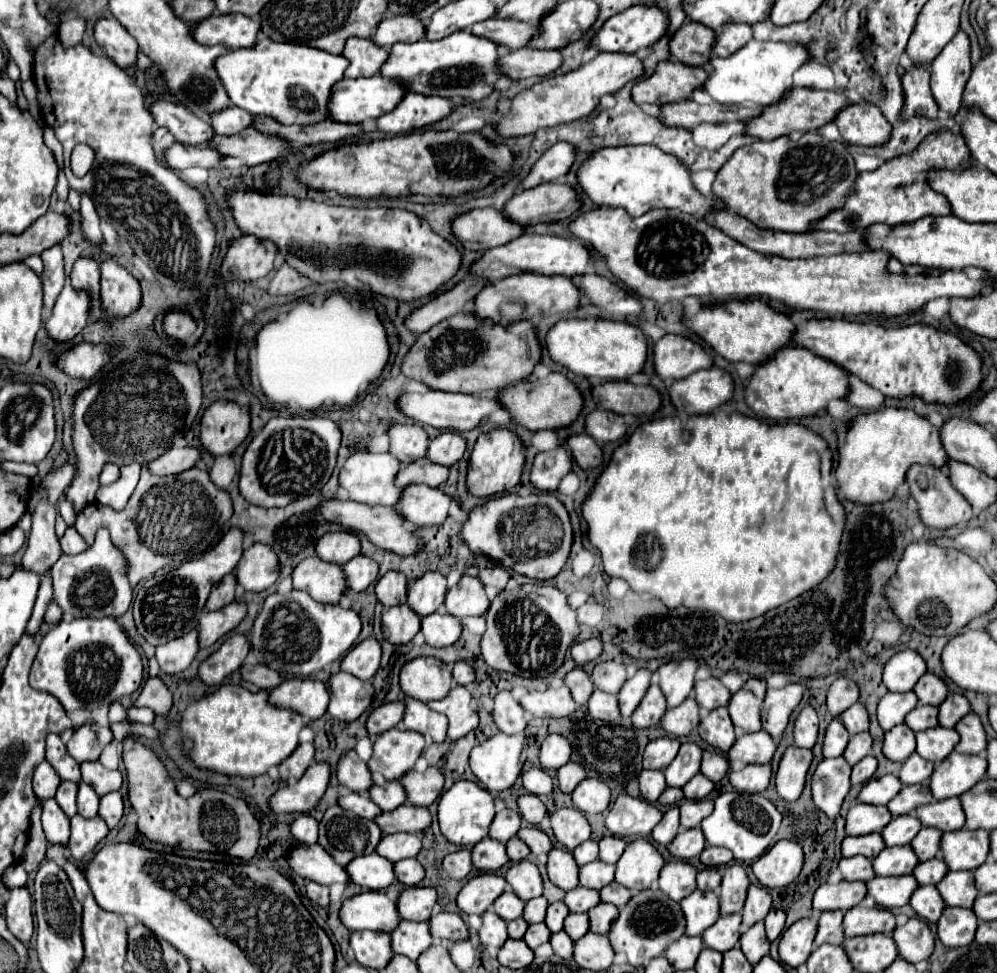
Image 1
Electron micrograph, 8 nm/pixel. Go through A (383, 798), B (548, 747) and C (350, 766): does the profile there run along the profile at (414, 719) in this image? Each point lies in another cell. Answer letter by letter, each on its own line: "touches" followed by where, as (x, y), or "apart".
A: apart
B: apart
C: apart

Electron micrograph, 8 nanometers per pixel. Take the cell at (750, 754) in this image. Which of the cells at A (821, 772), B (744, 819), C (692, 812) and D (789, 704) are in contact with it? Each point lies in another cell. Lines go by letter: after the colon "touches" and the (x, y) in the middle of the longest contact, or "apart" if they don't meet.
A: apart
B: apart
C: apart
D: touches (769, 734)

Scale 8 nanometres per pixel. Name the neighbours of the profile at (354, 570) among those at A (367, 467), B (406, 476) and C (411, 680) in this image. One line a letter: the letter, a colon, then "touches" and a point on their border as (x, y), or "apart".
A: apart
B: apart
C: apart

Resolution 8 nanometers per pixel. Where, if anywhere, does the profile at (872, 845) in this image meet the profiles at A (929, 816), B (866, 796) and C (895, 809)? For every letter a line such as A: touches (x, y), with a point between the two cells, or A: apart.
A: apart
B: apart
C: apart

